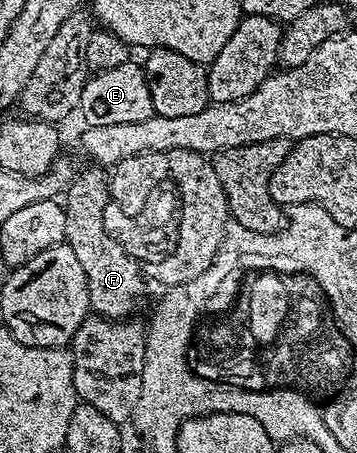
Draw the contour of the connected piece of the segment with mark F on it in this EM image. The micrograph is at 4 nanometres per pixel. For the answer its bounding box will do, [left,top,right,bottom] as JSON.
[65,169,145,320]

